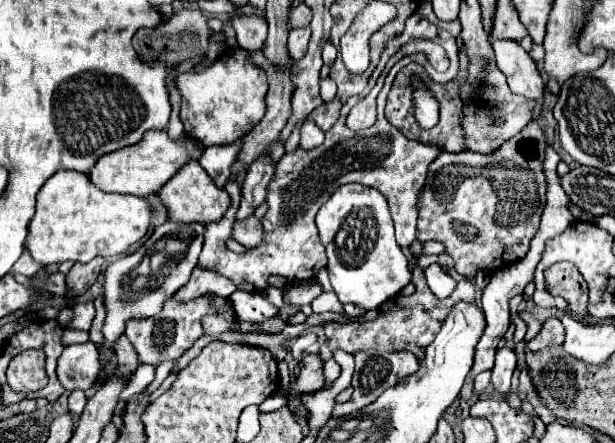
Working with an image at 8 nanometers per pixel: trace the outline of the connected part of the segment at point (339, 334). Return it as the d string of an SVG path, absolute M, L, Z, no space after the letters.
M413 271L413 283L415 283L415 293L411 297L393 297L385 301L379 307L379 315L373 321L357 323L325 323L325 335L329 339L329 349L343 349L347 353L357 353L357 351L369 351L369 349L379 349L379 351L423 351L437 335L441 321L447 317L451 307L457 301L473 301L475 299L475 285L469 279L461 279L455 287L455 291L447 299L437 299L431 289L425 283L425 277L419 275L419 271Z

